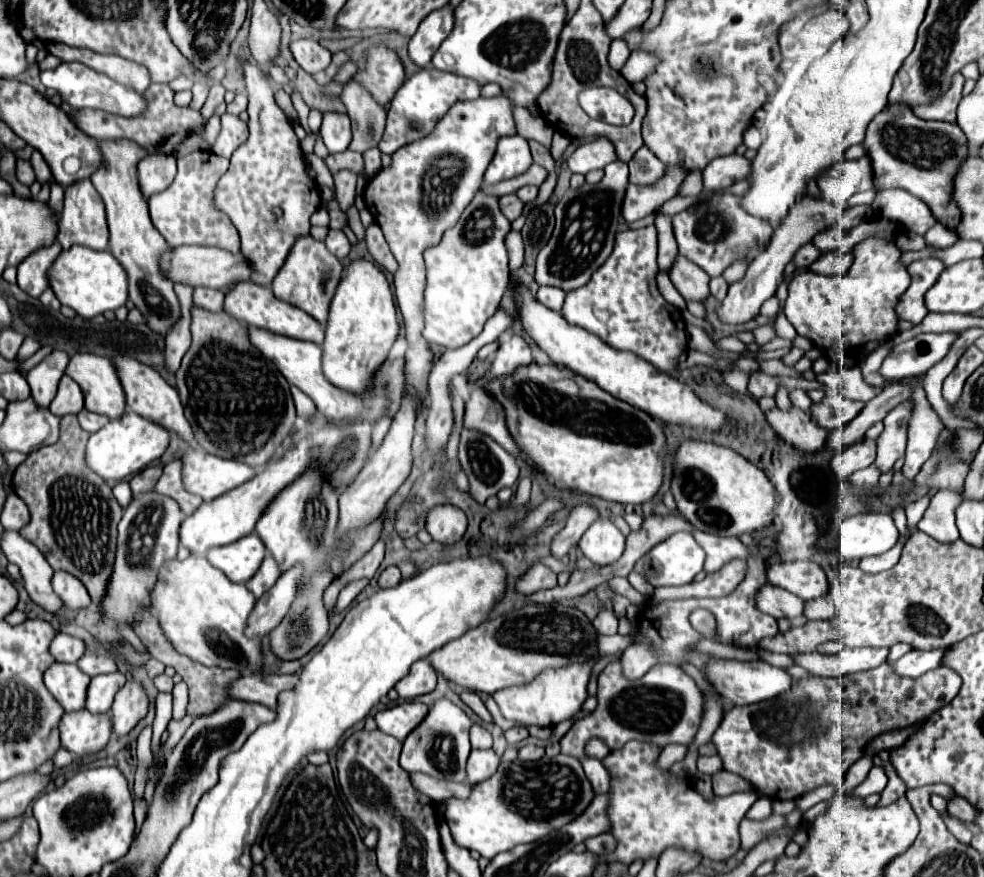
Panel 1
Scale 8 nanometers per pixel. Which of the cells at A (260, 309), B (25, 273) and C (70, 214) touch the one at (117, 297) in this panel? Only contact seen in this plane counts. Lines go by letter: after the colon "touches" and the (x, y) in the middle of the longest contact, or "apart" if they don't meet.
A: apart
B: touches (50, 269)
C: touches (86, 246)

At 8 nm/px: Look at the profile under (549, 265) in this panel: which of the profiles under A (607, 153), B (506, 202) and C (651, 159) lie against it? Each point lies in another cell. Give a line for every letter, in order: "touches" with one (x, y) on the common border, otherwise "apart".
A: touches (609, 162)
B: apart
C: touches (628, 173)

